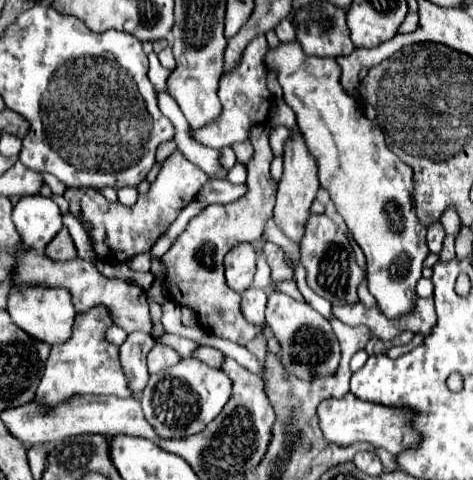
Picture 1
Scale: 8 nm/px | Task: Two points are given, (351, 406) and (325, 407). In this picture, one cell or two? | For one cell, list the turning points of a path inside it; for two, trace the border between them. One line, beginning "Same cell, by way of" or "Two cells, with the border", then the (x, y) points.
Same cell, by way of (325, 414)

